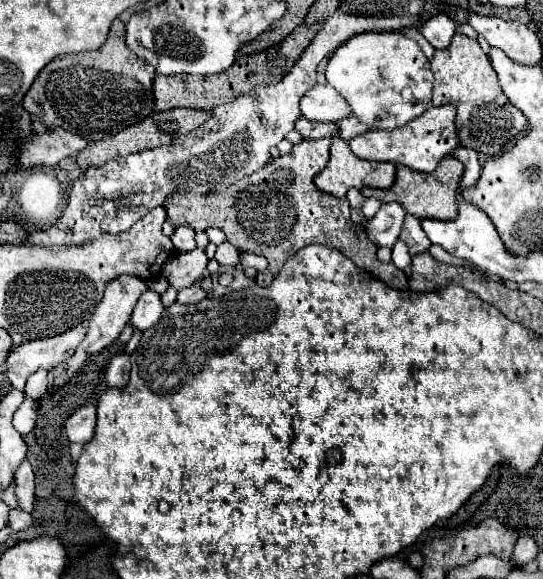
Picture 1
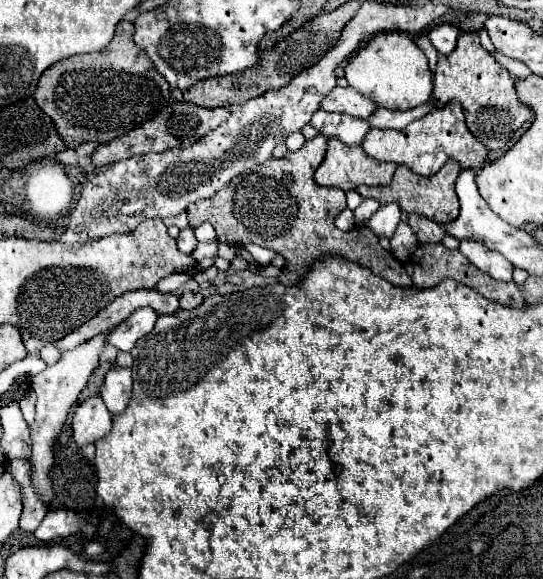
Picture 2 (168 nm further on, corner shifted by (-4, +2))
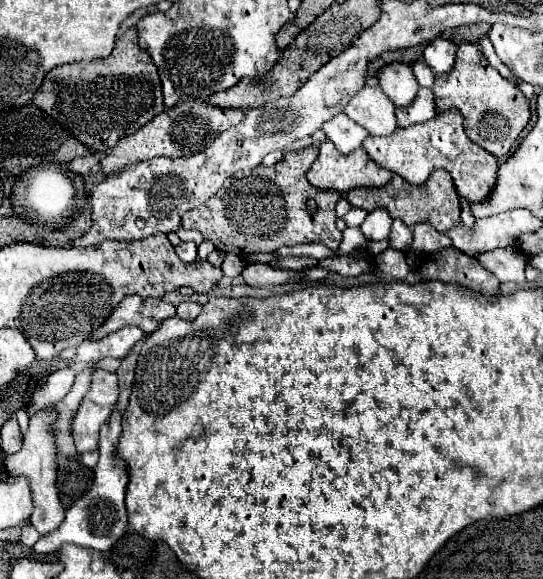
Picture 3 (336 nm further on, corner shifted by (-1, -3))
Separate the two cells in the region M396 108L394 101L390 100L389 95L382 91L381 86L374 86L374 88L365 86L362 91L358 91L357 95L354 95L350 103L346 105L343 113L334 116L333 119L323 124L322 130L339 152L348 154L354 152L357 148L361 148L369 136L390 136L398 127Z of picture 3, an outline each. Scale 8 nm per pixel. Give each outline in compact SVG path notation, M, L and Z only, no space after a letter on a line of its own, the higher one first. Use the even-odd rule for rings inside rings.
M365 86L346 105L346 113L356 124L369 132L369 136L390 136L398 127L394 101L382 91L381 86Z
M346 113L338 114L325 122L322 130L342 154L361 148L364 141L369 138L369 132L360 124L356 124Z

